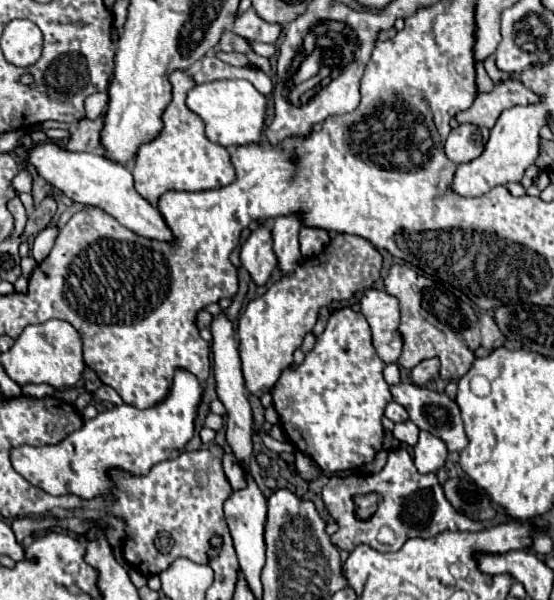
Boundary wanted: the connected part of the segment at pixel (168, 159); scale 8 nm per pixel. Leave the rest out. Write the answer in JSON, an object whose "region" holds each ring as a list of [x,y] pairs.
{"region":[[[177,69],[171,73],[171,85],[173,85],[173,101],[163,113],[165,123],[163,131],[153,141],[143,143],[135,155],[135,167],[133,167],[135,189],[151,205],[155,205],[157,199],[169,189],[205,191],[229,185],[235,179],[235,169],[227,149],[207,139],[203,119],[197,113],[193,113],[185,103],[187,93],[197,85],[195,79],[189,77],[187,71]]]}

